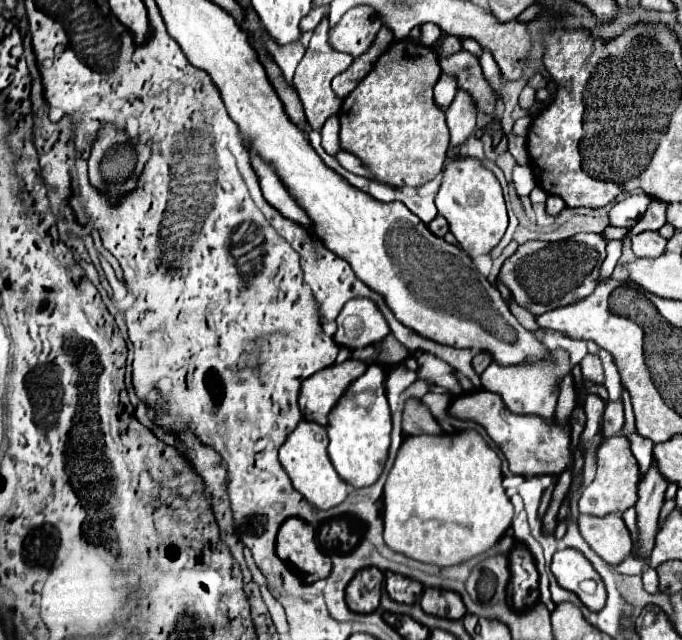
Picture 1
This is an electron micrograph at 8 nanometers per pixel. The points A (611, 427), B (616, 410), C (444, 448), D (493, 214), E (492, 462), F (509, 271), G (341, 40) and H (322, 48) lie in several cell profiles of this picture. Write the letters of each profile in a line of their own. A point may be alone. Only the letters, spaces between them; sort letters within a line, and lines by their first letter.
A B
C E
D
F
G
H

